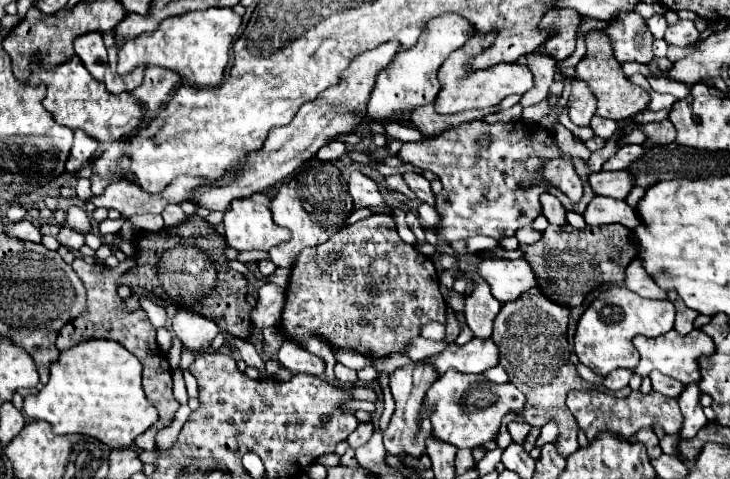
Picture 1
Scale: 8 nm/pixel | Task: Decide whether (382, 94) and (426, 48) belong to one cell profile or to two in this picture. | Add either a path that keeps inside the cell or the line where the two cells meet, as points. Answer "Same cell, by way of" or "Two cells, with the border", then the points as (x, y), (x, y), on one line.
Same cell, by way of (409, 76)

